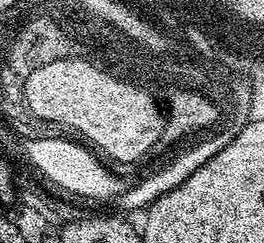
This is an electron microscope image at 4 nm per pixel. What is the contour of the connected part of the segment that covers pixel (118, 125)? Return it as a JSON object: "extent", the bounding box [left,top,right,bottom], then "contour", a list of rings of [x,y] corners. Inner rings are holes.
{"extent":[21,59,159,164],"contour":[[[85,59],[54,60],[53,64],[47,64],[22,79],[21,85],[22,98],[35,119],[50,122],[56,127],[72,126],[77,133],[88,138],[86,139],[88,143],[96,142],[108,154],[112,163],[117,164],[120,158],[140,158],[139,154],[144,150],[145,144],[153,141],[154,134],[159,134],[157,128],[159,114],[151,110],[151,98],[139,94],[134,88],[119,86],[118,80],[103,78],[101,72],[93,69],[91,62]]]}

